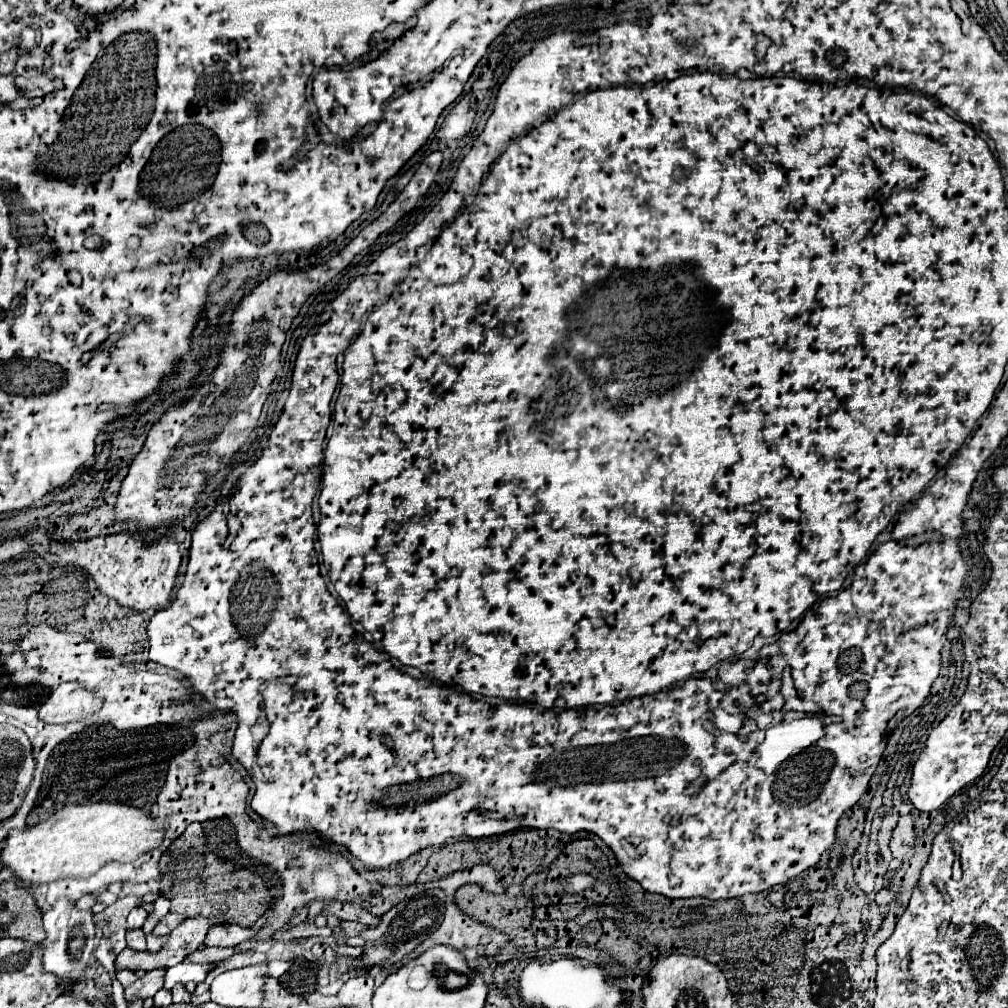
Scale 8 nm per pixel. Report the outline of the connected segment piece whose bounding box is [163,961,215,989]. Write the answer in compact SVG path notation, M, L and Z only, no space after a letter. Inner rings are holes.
M183 961L183 963L173 965L173 967L167 969L163 987L165 987L165 989L173 989L177 983L185 985L185 983L189 983L189 981L201 983L201 981L205 981L207 973L213 971L213 969L215 969L215 967L209 967L209 965L195 965L195 963Z

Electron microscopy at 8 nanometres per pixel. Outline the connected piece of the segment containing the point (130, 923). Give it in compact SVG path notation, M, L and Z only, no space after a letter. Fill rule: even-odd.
M135 907L135 909L129 913L129 917L127 917L127 929L129 929L129 931L139 929L139 927L143 925L145 917L147 917L147 911L145 911L143 907Z

